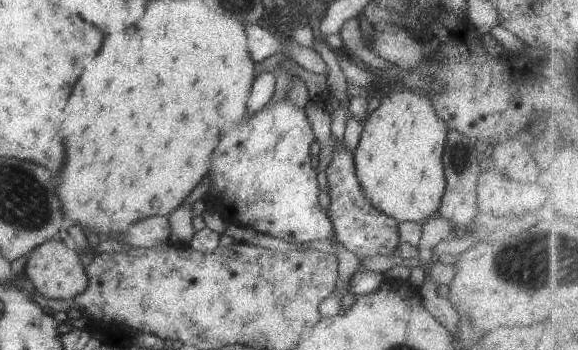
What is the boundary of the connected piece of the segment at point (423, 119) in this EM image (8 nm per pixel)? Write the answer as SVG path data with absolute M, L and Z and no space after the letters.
M403 88L402 91L395 89L382 98L379 107L366 119L353 151L356 176L364 189L365 197L377 211L395 218L398 222L420 224L438 213L447 185L442 157L448 131L446 123L438 118L430 99L425 96Z

